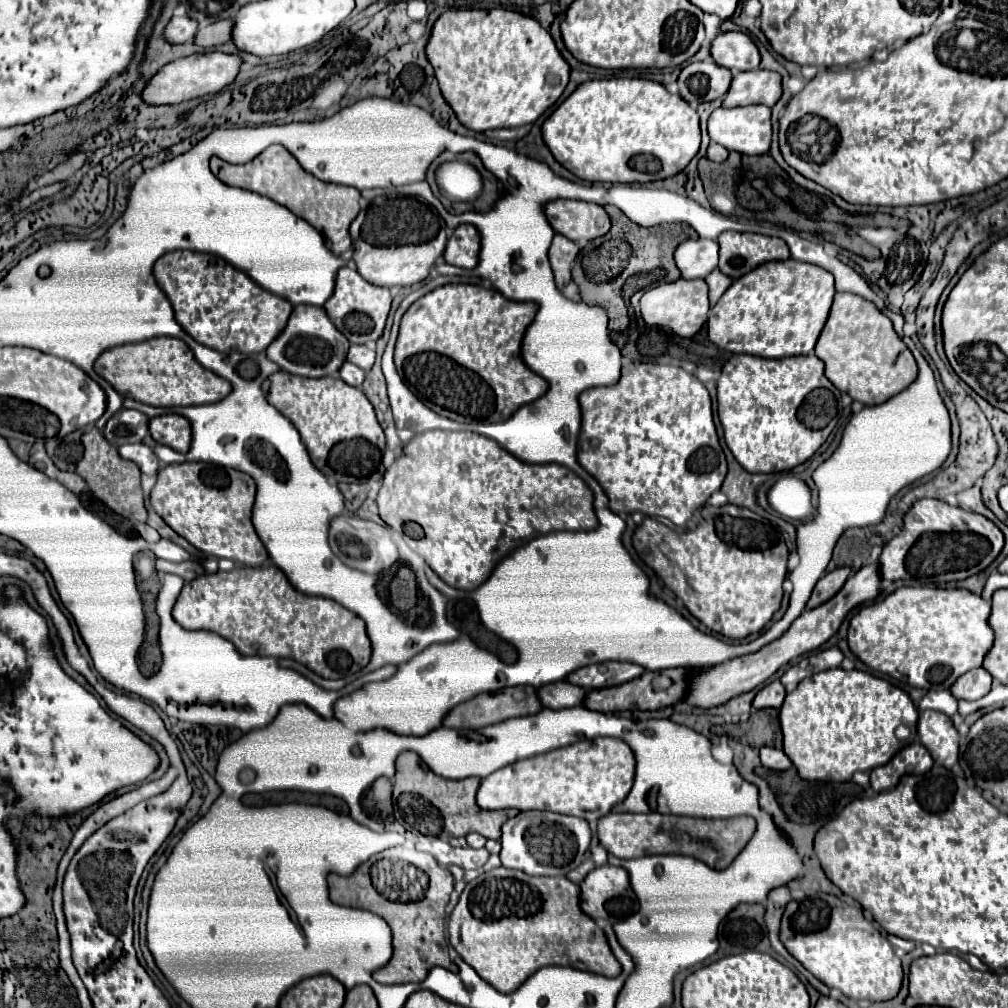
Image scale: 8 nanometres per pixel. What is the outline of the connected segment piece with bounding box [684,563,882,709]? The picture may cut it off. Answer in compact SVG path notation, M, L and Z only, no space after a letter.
M878 563L862 567L856 575L852 575L844 583L844 587L832 599L828 599L826 603L822 603L816 609L806 609L804 615L800 615L800 619L796 619L796 623L792 623L792 627L780 639L776 639L776 643L768 643L752 655L742 655L742 657L736 657L728 663L704 667L704 675L696 675L696 683L692 683L692 691L688 691L688 695L684 695L684 703L690 703L690 705L702 707L702 709L712 709L712 707L724 705L726 701L730 701L736 695L742 695L742 693L754 689L756 685L764 683L768 677L772 677L788 661L800 657L802 653L814 651L824 641L828 641L838 631L844 617L856 605L860 605L864 601L870 601L880 593L880 581L882 579L880 579Z

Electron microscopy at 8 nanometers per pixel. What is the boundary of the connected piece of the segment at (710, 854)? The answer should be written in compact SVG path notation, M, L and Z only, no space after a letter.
M608 813L598 821L596 835L608 853L620 859L636 859L644 855L688 855L704 861L712 869L726 869L744 845L754 835L752 817L734 819L694 819L694 817L674 817L662 813Z

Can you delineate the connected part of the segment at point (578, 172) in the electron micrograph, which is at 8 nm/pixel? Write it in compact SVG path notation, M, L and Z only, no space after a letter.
M609 78L582 83L558 109L544 121L542 139L554 159L570 173L584 181L602 183L644 183L644 181L618 181L618 179L666 179L680 173L700 147L698 113L688 107L680 95L672 95L664 85L636 78Z

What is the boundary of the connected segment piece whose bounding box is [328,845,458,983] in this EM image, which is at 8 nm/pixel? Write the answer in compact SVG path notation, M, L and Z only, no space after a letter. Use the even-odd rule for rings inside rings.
M404 845L392 847L370 857L348 877L330 873L328 889L334 903L368 909L390 925L394 955L386 967L380 967L372 973L378 983L422 983L428 971L436 965L450 971L458 969L448 957L448 943L444 935L444 909L450 901L454 879L452 873L438 865L430 853L422 853ZM402 936L407 936L407 940L410 937L410 950L402 947L403 940L406 940Z

